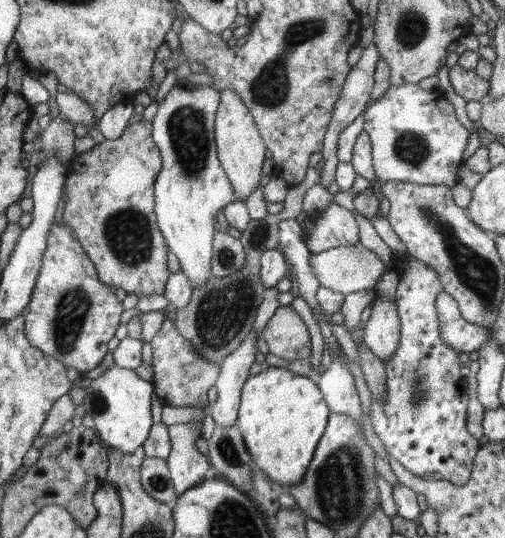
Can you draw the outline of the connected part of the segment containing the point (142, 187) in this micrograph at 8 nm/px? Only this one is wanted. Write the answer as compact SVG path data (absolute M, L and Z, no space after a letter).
M135 121L135 123L129 123L123 134L118 139L109 140L106 139L101 144L95 144L95 147L88 152L81 155L76 155L69 165L67 166L66 175L66 195L67 202L63 208L63 221L64 224L70 226L72 232L75 233L76 239L83 247L85 254L89 257L89 260L93 262L96 268L99 280L103 284L117 290L123 289L127 295L135 294L137 297L147 297L151 295L163 295L165 293L165 284L167 284L168 276L170 272L167 270L167 246L165 245L165 239L162 232L159 230L156 214L154 211L154 184L162 167L162 157L160 151L157 149L155 142L152 140L152 122L151 121Z

